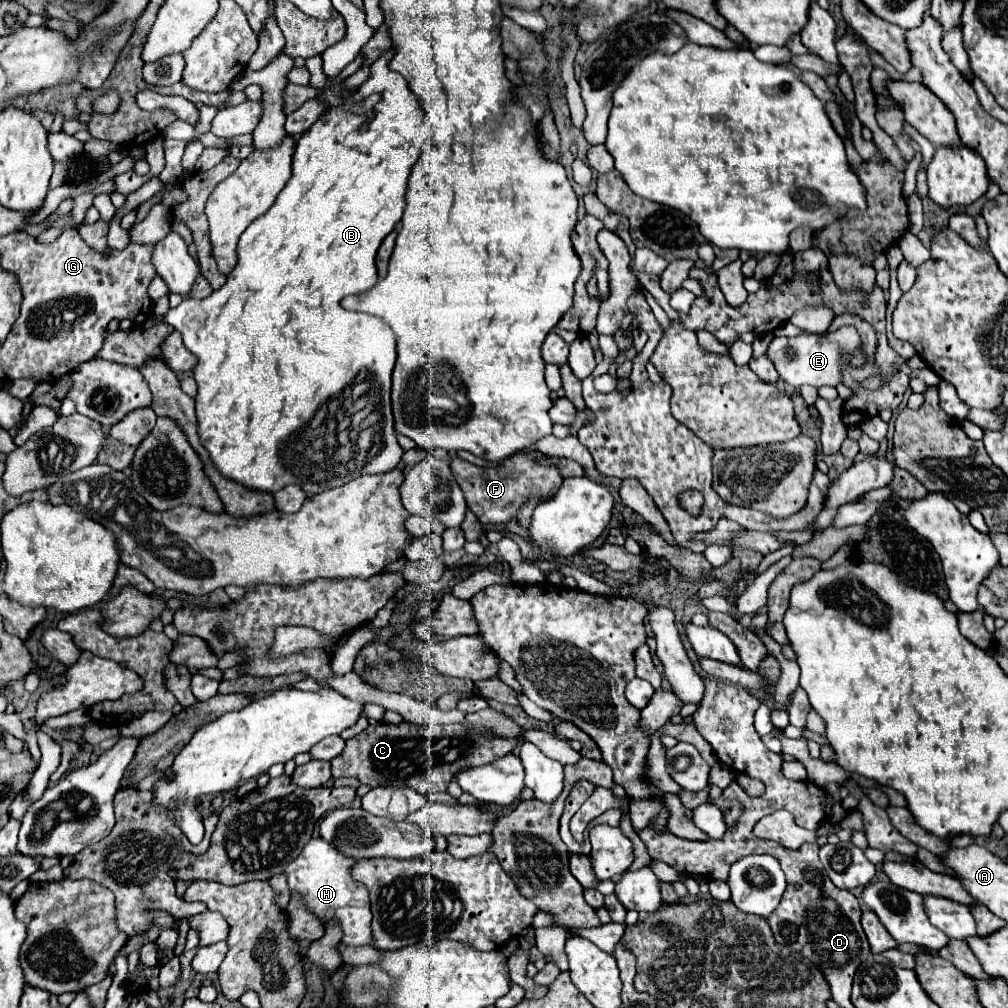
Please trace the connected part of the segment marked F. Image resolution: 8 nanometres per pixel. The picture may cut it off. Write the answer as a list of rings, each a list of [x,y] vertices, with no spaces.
[[[538,452],[514,454],[506,462],[502,462],[502,466],[498,466],[498,468],[480,468],[462,458],[452,460],[450,468],[452,468],[454,480],[458,482],[460,490],[464,492],[468,508],[476,514],[476,518],[484,526],[506,524],[516,518],[516,512],[528,500],[530,494],[542,494],[542,498],[546,498],[546,494],[552,488],[560,488],[562,476],[558,474],[558,470],[540,466],[536,462],[536,456],[542,456],[542,454],[538,454]]]

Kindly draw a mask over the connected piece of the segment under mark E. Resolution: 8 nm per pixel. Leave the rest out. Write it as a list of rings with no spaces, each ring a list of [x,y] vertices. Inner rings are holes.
[[[842,326],[836,332],[826,332],[822,336],[800,332],[794,338],[774,338],[774,342],[768,346],[768,356],[774,362],[782,380],[794,388],[800,388],[804,384],[814,388],[820,386],[836,388],[842,382],[842,362],[854,368],[862,368],[866,364],[862,340],[854,326]]]

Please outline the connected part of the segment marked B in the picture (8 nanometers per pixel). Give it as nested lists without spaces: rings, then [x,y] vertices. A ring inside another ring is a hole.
[[[386,50],[372,66],[370,66],[370,78],[360,84],[360,88],[354,92],[354,96],[350,96],[350,100],[354,104],[360,104],[362,100],[366,100],[372,94],[380,94],[380,102],[372,108],[374,110],[374,118],[368,122],[366,130],[360,132],[362,124],[364,124],[364,114],[356,114],[356,112],[344,112],[344,108],[330,108],[328,112],[324,112],[312,126],[308,132],[302,134],[302,138],[298,140],[298,150],[294,152],[294,168],[292,168],[292,178],[288,180],[286,188],[278,194],[276,202],[272,204],[272,208],[258,220],[254,220],[246,232],[242,234],[240,242],[238,242],[238,264],[234,268],[232,274],[228,274],[226,284],[222,286],[222,290],[212,292],[208,298],[204,300],[194,300],[194,298],[186,298],[182,300],[180,306],[170,308],[162,320],[166,324],[172,324],[178,332],[182,332],[184,338],[184,346],[194,352],[198,356],[198,364],[194,368],[194,380],[198,384],[198,396],[196,396],[196,416],[198,416],[198,436],[204,444],[204,448],[210,454],[210,460],[214,462],[214,466],[222,472],[222,476],[236,480],[248,488],[254,490],[264,490],[264,492],[276,492],[288,484],[298,484],[298,476],[302,476],[302,490],[306,494],[320,494],[324,490],[342,486],[354,478],[358,478],[360,474],[382,474],[382,472],[390,472],[402,458],[404,450],[400,448],[400,444],[396,442],[396,432],[394,432],[394,422],[392,422],[392,408],[390,408],[390,384],[392,384],[392,370],[394,370],[394,362],[396,362],[396,336],[390,330],[390,326],[380,320],[378,316],[372,314],[364,314],[364,312],[356,312],[354,310],[346,310],[340,306],[340,300],[344,296],[350,294],[362,294],[368,292],[376,282],[378,282],[378,274],[376,274],[376,252],[382,244],[382,240],[394,230],[394,226],[400,222],[404,208],[406,205],[404,194],[406,194],[406,184],[408,184],[408,176],[412,172],[412,166],[420,160],[422,150],[428,146],[432,130],[426,122],[426,110],[422,108],[422,104],[418,102],[418,98],[410,92],[408,84],[404,78],[400,78],[396,72],[392,72],[388,68],[388,62],[394,58],[394,50]],[[366,390],[372,390],[372,408],[370,408],[370,418],[362,422],[362,426],[356,426],[358,436],[350,436],[352,442],[348,442],[350,446],[344,448],[346,438],[342,442],[342,432],[346,432],[346,426],[352,434],[352,404],[362,398],[366,394]],[[350,450],[354,450],[356,454],[352,456]]]

